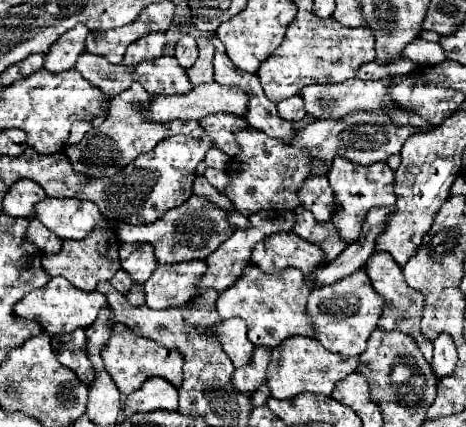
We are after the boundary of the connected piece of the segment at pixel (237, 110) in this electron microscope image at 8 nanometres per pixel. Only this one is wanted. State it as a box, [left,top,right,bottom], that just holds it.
[145,83,251,121]

